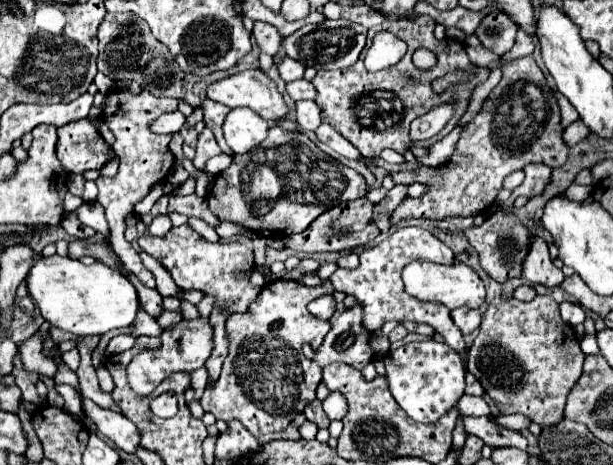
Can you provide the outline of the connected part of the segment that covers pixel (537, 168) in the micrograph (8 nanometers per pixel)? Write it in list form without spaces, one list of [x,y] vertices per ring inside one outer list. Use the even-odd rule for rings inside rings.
[[[529,163],[523,167],[523,171],[525,171],[525,181],[511,193],[511,197],[507,201],[497,205],[501,211],[511,211],[513,203],[519,195],[527,195],[527,197],[541,195],[545,191],[545,187],[549,185],[551,173],[553,173],[553,169],[543,165],[543,163]]]

